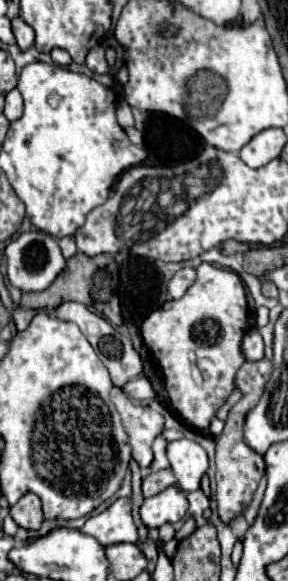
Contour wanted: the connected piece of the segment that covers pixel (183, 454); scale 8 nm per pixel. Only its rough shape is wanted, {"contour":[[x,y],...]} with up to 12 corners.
{"contour":[[187,438],[167,446],[185,492],[199,490],[209,468],[205,448]]}

